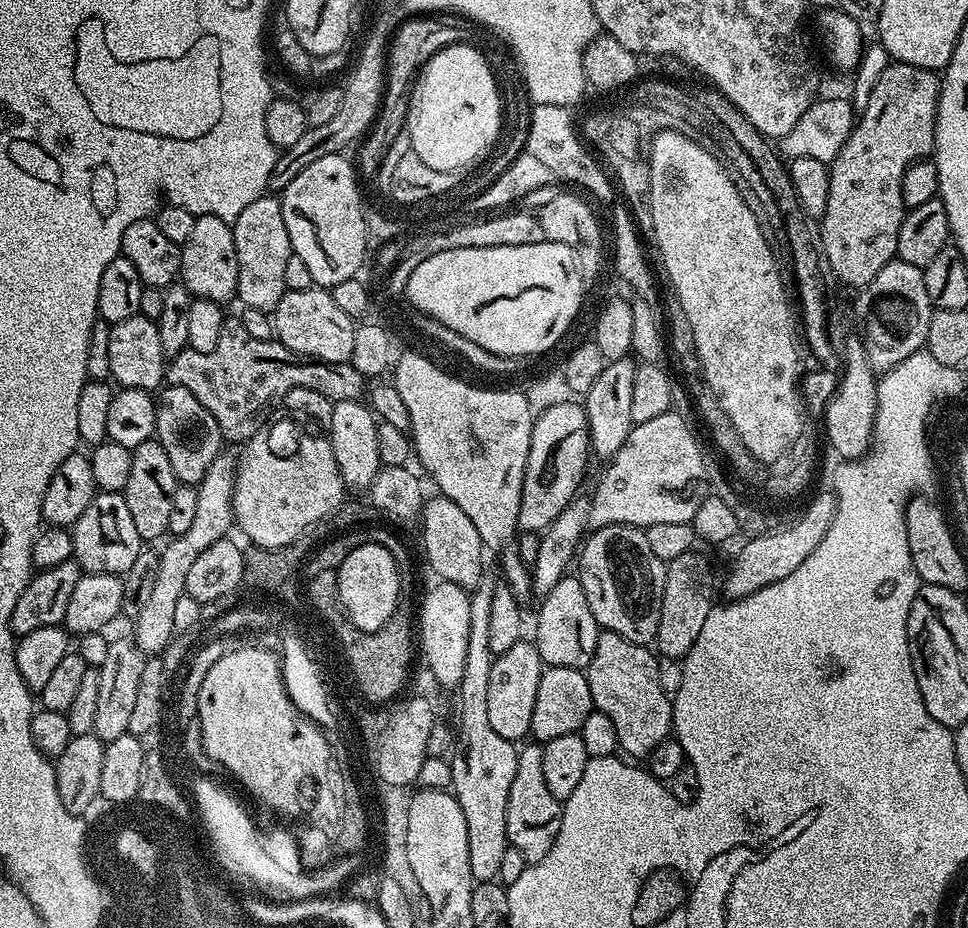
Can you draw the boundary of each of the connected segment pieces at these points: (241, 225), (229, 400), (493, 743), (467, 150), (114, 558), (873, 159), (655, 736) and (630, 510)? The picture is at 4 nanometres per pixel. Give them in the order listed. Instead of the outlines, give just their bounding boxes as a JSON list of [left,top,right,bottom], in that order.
[[231,194,293,313],[167,318,366,441],[450,574,518,882],[406,42,500,172],[72,491,142,576],[818,62,941,290],[586,631,673,758],[588,410,709,530]]

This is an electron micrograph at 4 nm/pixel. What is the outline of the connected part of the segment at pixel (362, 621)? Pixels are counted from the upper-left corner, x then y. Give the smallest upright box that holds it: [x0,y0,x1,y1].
[335,542,399,632]

